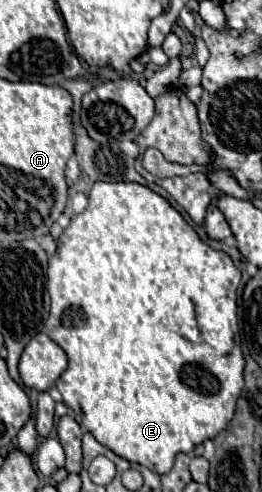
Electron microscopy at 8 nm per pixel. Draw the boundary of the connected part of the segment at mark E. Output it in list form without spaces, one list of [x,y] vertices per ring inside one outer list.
[[[96,181],[90,191],[90,205],[84,213],[74,215],[70,225],[58,237],[58,249],[50,257],[48,265],[48,293],[52,295],[50,317],[46,321],[46,333],[68,355],[68,367],[56,381],[63,402],[76,414],[84,415],[82,425],[98,439],[112,441],[112,451],[120,457],[128,455],[130,463],[140,463],[150,471],[164,475],[172,469],[178,453],[190,453],[194,445],[214,439],[230,423],[236,407],[236,399],[244,387],[240,385],[240,371],[244,371],[244,357],[239,344],[239,317],[237,294],[241,281],[240,271],[230,257],[222,251],[214,251],[196,235],[196,231],[182,219],[182,215],[158,193],[138,183],[102,183]]]

